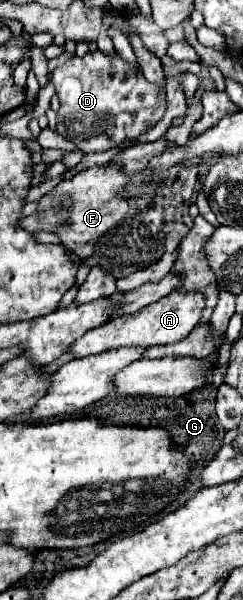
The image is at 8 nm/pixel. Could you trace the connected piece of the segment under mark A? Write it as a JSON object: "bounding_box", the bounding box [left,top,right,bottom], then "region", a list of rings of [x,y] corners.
{"bounding_box":[70,292,204,358],"region":[[[172,292],[166,298],[134,312],[134,314],[124,314],[122,318],[114,318],[98,328],[88,330],[82,338],[78,338],[72,346],[70,352],[78,358],[90,356],[90,354],[100,354],[110,348],[122,348],[122,346],[156,346],[156,344],[172,344],[180,342],[190,334],[200,324],[202,310],[204,310],[204,300],[202,294],[198,292]]]}

